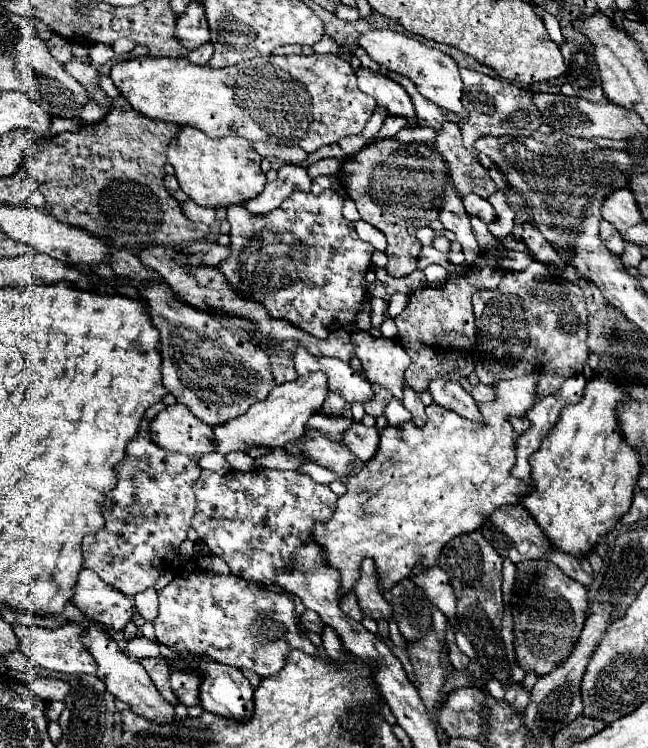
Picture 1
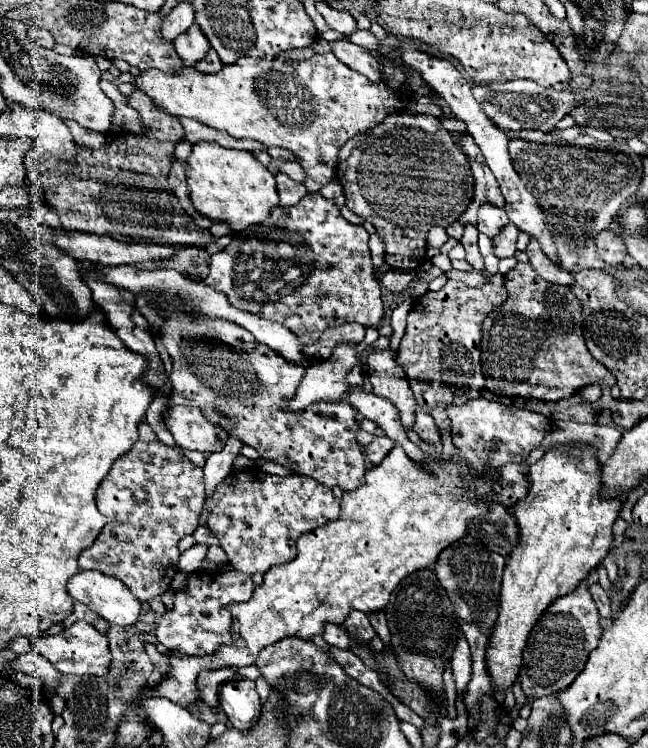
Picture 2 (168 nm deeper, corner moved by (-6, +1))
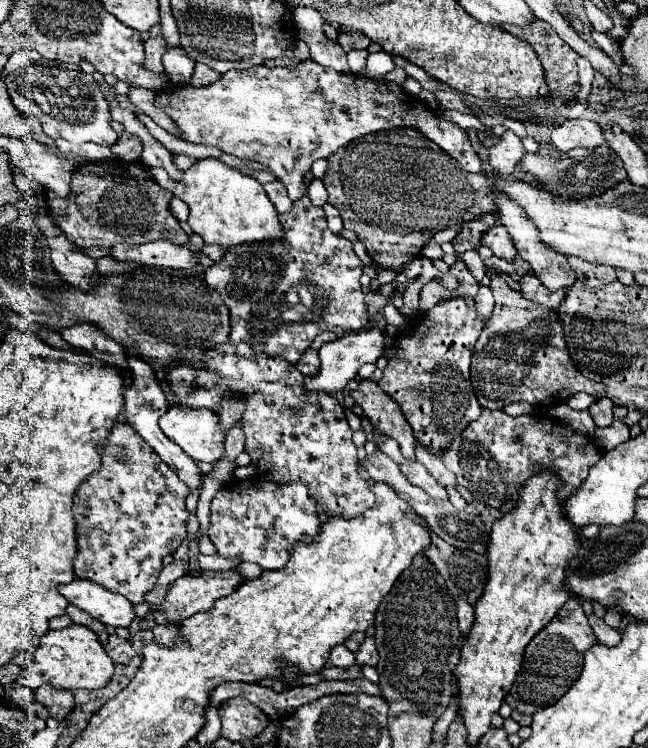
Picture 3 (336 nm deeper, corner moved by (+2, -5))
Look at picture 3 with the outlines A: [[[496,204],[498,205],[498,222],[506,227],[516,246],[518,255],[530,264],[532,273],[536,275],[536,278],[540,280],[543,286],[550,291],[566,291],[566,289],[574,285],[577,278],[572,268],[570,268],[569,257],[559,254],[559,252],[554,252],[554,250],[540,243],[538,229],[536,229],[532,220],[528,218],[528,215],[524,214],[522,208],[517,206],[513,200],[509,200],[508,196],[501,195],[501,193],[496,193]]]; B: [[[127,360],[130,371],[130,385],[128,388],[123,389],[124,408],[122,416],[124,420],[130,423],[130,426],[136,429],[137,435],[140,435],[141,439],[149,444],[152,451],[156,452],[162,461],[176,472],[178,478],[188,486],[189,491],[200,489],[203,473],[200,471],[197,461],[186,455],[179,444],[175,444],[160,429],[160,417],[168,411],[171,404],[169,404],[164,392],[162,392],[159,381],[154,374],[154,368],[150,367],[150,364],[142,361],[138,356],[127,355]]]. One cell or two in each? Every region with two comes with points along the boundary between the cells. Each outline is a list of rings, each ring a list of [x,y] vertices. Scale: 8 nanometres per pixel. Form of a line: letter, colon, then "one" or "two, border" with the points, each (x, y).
A: one
B: one

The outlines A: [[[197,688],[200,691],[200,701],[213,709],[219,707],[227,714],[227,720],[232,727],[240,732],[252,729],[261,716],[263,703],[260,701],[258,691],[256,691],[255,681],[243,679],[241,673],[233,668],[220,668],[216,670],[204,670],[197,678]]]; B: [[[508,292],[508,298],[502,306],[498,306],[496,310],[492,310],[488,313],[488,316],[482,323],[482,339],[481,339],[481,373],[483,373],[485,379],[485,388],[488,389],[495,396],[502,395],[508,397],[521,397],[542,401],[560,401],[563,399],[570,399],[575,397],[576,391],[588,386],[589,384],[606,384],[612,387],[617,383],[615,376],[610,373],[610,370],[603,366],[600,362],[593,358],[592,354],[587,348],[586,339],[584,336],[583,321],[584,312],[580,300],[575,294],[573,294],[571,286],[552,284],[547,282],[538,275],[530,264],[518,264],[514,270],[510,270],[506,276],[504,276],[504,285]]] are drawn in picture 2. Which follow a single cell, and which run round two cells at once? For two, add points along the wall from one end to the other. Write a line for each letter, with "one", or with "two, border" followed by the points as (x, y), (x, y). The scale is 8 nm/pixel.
A: two, border (242, 679), (228, 680), (218, 689), (217, 702), (219, 706)
B: one

